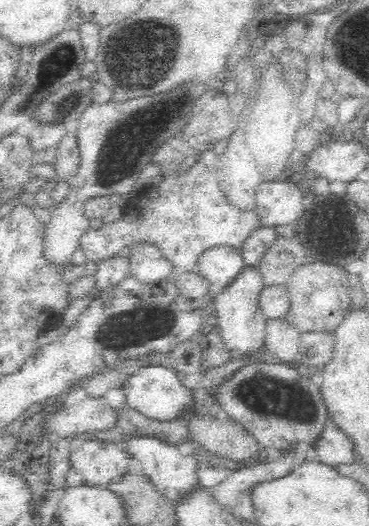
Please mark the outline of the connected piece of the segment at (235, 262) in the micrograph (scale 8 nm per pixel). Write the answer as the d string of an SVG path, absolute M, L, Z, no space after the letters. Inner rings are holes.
M221 245L204 251L197 272L216 291L225 289L247 269L241 249Z

